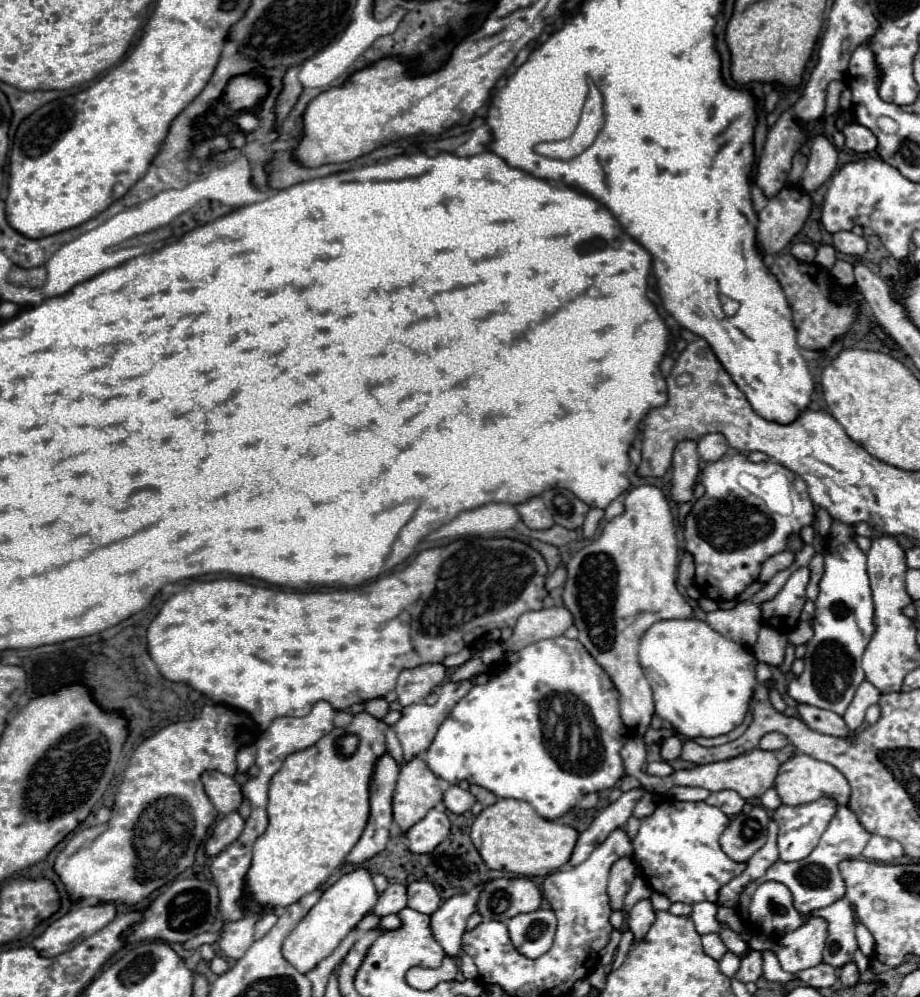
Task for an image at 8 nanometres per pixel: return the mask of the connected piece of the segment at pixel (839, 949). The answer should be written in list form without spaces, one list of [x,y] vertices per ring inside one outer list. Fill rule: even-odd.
[[[841,898],[835,904],[815,910],[811,914],[823,916],[829,924],[829,936],[823,950],[823,962],[833,968],[841,968],[853,962],[853,954],[857,950],[857,940],[855,940],[857,920],[855,920],[855,912],[851,904],[845,898]]]

